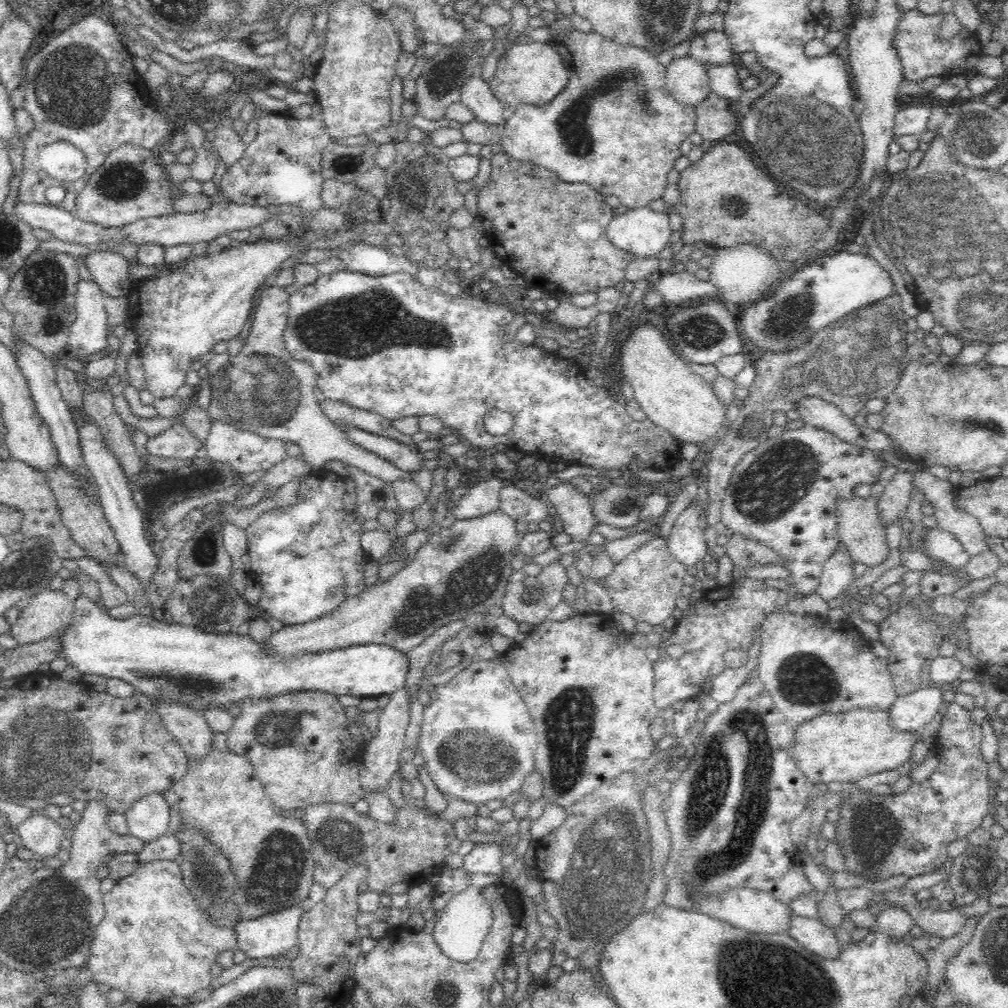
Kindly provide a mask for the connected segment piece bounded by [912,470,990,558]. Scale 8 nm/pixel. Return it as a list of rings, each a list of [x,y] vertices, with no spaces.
[[[916,470],[912,474],[914,474],[914,488],[926,496],[928,504],[934,506],[938,526],[954,534],[962,542],[962,548],[968,554],[968,558],[986,554],[990,550],[988,542],[984,540],[986,532],[974,516],[956,508],[954,486],[946,480],[934,478],[928,470]]]

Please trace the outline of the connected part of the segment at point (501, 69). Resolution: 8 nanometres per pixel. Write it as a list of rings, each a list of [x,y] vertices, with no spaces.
[[[530,42],[530,44],[512,44],[500,58],[498,62],[498,70],[496,70],[496,76],[494,80],[490,82],[490,88],[494,92],[494,96],[502,102],[504,108],[516,112],[520,106],[544,106],[548,102],[552,102],[560,92],[566,90],[568,82],[572,78],[568,76],[568,70],[564,66],[564,60],[562,56],[546,42]]]

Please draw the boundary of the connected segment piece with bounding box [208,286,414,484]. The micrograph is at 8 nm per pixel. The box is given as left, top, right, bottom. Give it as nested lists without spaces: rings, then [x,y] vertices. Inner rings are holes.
[[[266,286],[258,298],[258,304],[254,308],[254,318],[252,318],[252,330],[248,332],[248,338],[244,340],[242,352],[234,358],[230,358],[230,362],[226,366],[222,366],[210,382],[210,390],[212,390],[212,400],[208,404],[208,418],[210,422],[222,422],[226,426],[234,426],[240,430],[248,430],[258,434],[260,438],[268,438],[268,440],[278,440],[278,442],[290,442],[302,448],[304,456],[308,458],[308,466],[312,470],[312,474],[318,474],[324,470],[324,464],[330,460],[342,460],[344,464],[350,464],[352,468],[360,468],[362,472],[380,478],[384,482],[396,482],[396,480],[412,480],[412,472],[404,472],[400,468],[396,468],[394,464],[390,464],[388,460],[376,456],[370,450],[364,450],[360,446],[356,446],[336,424],[332,424],[320,410],[320,402],[314,396],[314,388],[316,384],[316,372],[310,364],[300,362],[290,358],[288,350],[286,350],[286,342],[284,342],[284,332],[288,326],[288,314],[290,314],[290,296],[286,294],[286,290],[280,290],[278,286]]]

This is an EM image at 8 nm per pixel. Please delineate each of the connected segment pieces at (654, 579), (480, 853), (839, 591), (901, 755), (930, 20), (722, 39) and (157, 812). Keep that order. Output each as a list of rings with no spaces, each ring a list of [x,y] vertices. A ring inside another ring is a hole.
[[[658,536],[652,538],[650,544],[646,544],[630,558],[618,562],[614,572],[602,578],[602,586],[612,596],[614,612],[630,614],[636,622],[652,624],[658,630],[676,610],[676,600],[680,596],[684,580],[686,580],[684,564],[672,556],[672,552],[668,550],[668,542]]]
[[[476,844],[476,848],[464,856],[464,870],[472,874],[488,874],[488,876],[502,876],[502,848],[500,844]]]
[[[836,552],[826,564],[824,564],[824,572],[820,578],[820,588],[818,588],[818,596],[824,602],[830,602],[838,596],[844,594],[844,590],[854,582],[854,562],[850,558],[848,552]]]
[[[854,708],[852,712],[844,714],[824,712],[800,724],[794,734],[798,742],[792,746],[792,756],[796,758],[798,768],[806,780],[822,788],[832,782],[856,784],[862,778],[888,770],[898,772],[912,760],[914,746],[924,740],[920,734],[892,728],[888,710],[880,708]]]
[[[908,10],[902,14],[896,36],[894,36],[894,46],[896,46],[894,50],[900,58],[904,80],[922,84],[922,80],[926,80],[930,76],[942,76],[942,78],[960,76],[960,74],[966,76],[970,70],[976,70],[978,60],[982,56],[982,52],[980,52],[982,48],[980,48],[980,40],[976,38],[976,32],[974,32],[974,36],[966,34],[966,38],[954,36],[954,38],[940,40],[938,30],[940,30],[944,16],[946,14],[942,14],[942,12],[934,14],[934,16],[926,16],[918,10]],[[972,60],[976,60],[976,62],[972,62]]]
[[[706,30],[702,34],[694,34],[690,40],[690,58],[696,58],[700,64],[716,64],[716,66],[726,66],[726,64],[738,64],[738,56],[732,50],[732,44],[724,32],[716,30]]]
[[[160,792],[138,800],[126,814],[130,836],[148,844],[162,838],[168,832],[170,814],[172,808],[168,806],[164,794]]]

